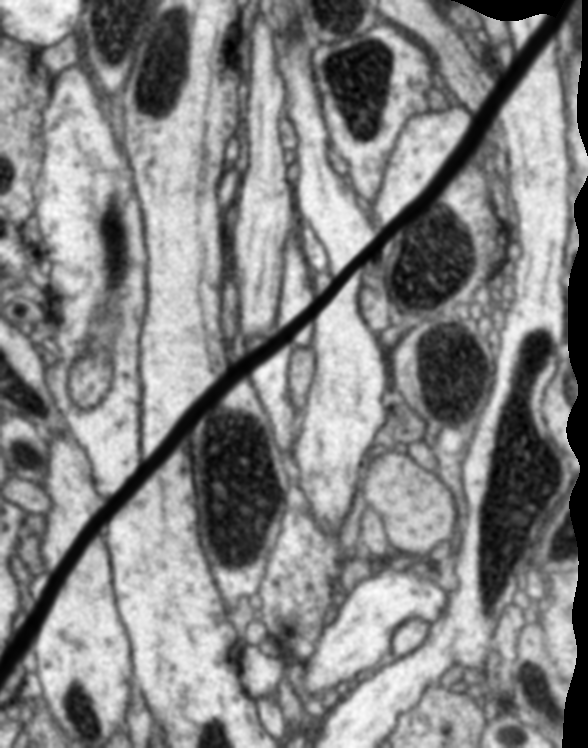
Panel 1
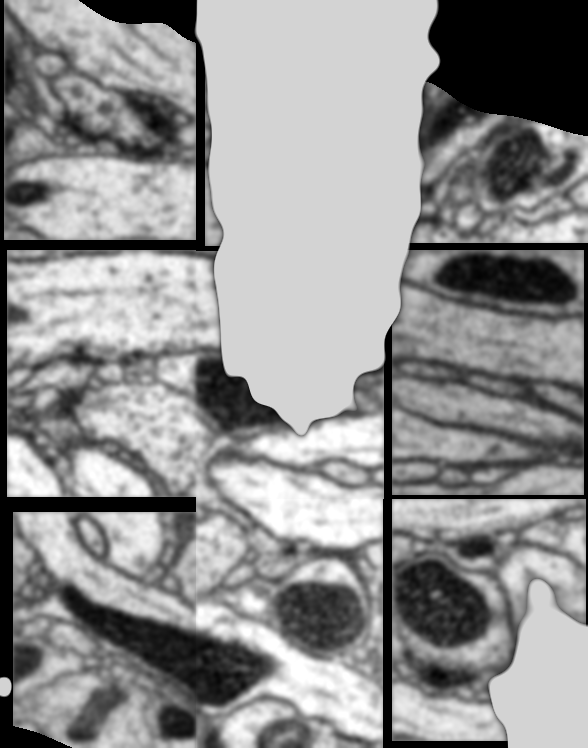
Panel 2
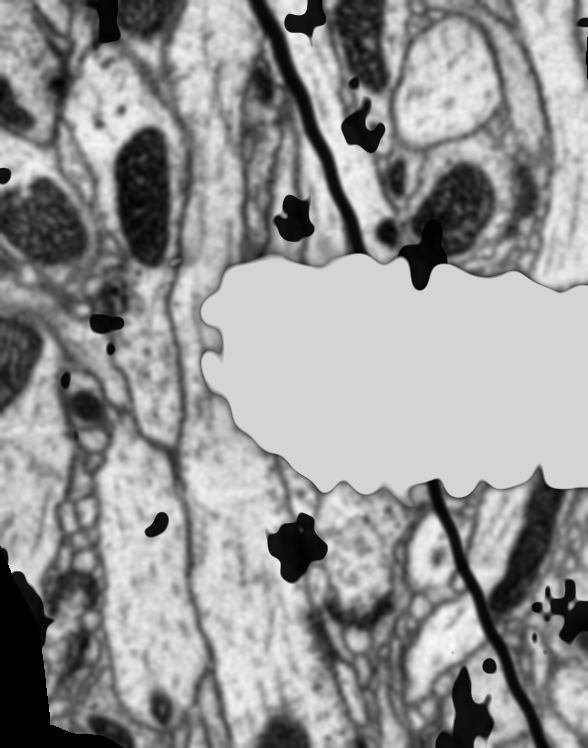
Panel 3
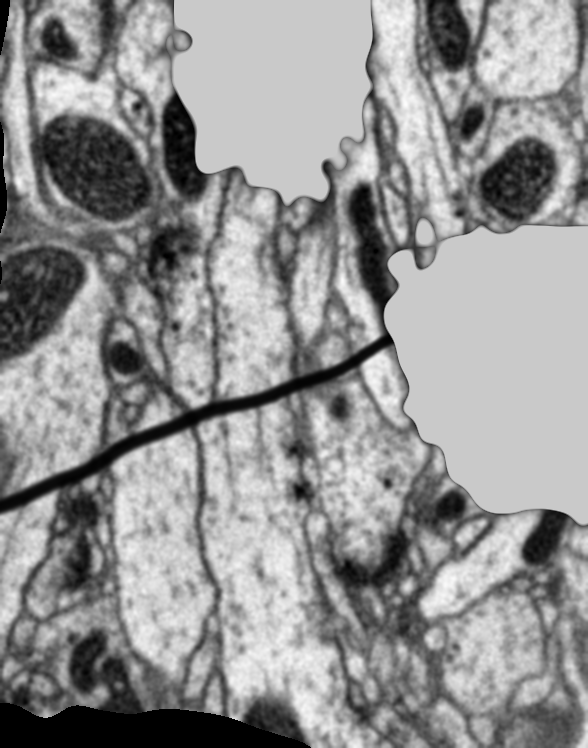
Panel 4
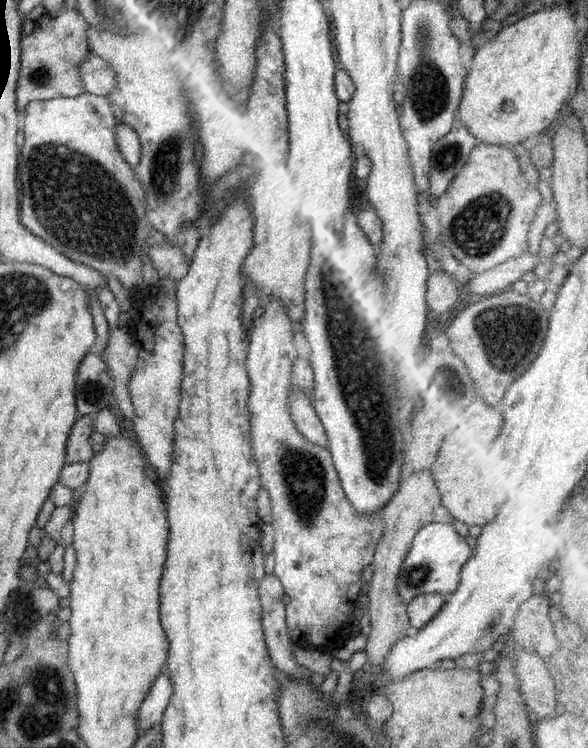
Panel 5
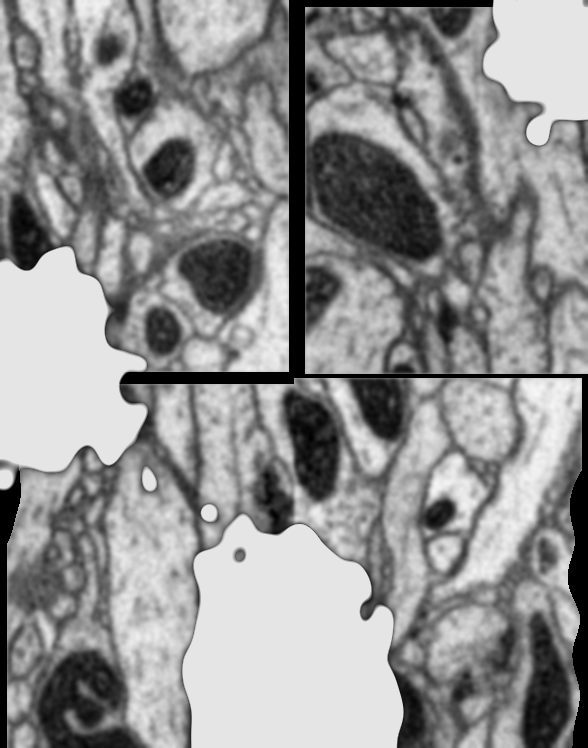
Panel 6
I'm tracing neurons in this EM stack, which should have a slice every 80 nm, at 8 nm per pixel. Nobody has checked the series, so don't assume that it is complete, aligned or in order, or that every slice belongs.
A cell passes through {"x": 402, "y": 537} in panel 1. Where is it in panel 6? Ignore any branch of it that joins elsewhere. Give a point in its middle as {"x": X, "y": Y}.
{"x": 483, "y": 424}

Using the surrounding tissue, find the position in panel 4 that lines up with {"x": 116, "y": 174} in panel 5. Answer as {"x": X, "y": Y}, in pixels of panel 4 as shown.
{"x": 136, "y": 140}

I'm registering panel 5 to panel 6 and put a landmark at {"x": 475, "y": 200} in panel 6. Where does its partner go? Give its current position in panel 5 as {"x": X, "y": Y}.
{"x": 187, "y": 225}

